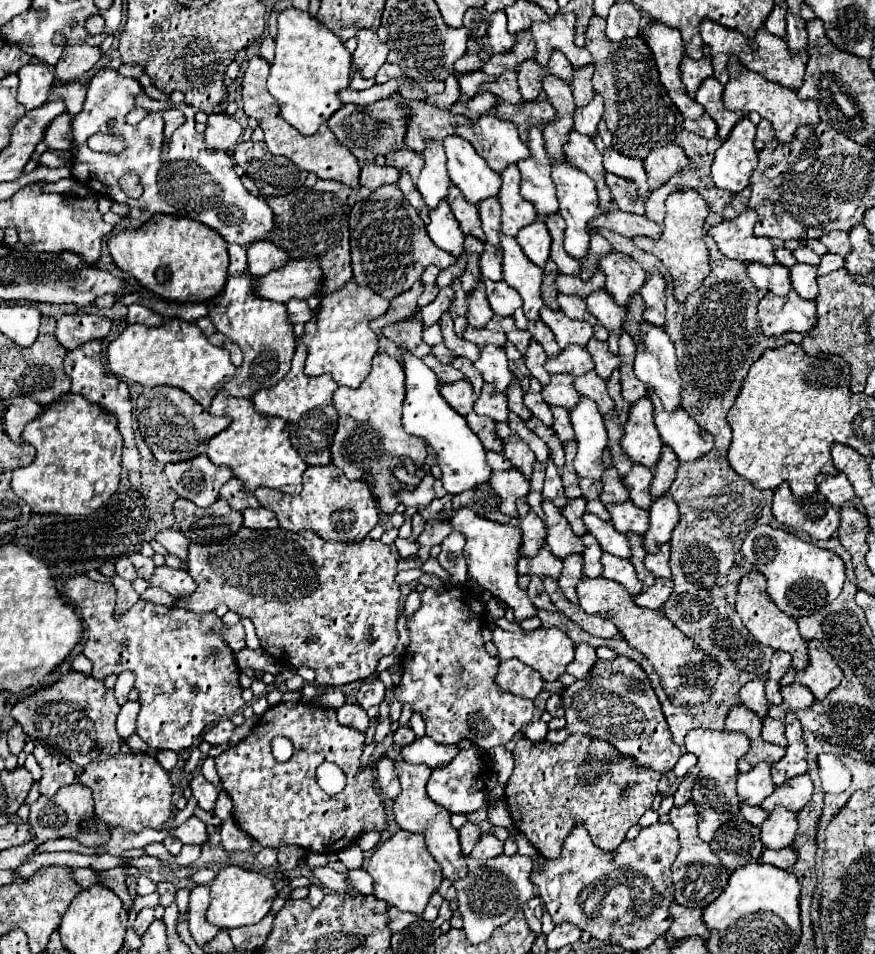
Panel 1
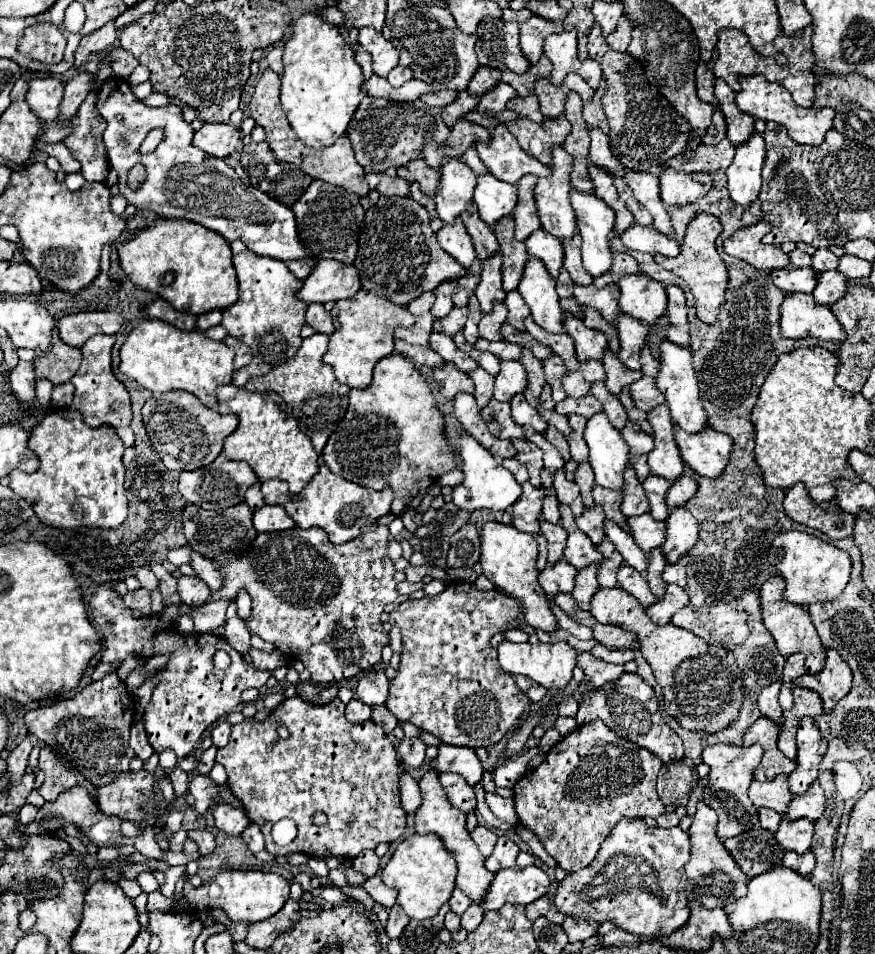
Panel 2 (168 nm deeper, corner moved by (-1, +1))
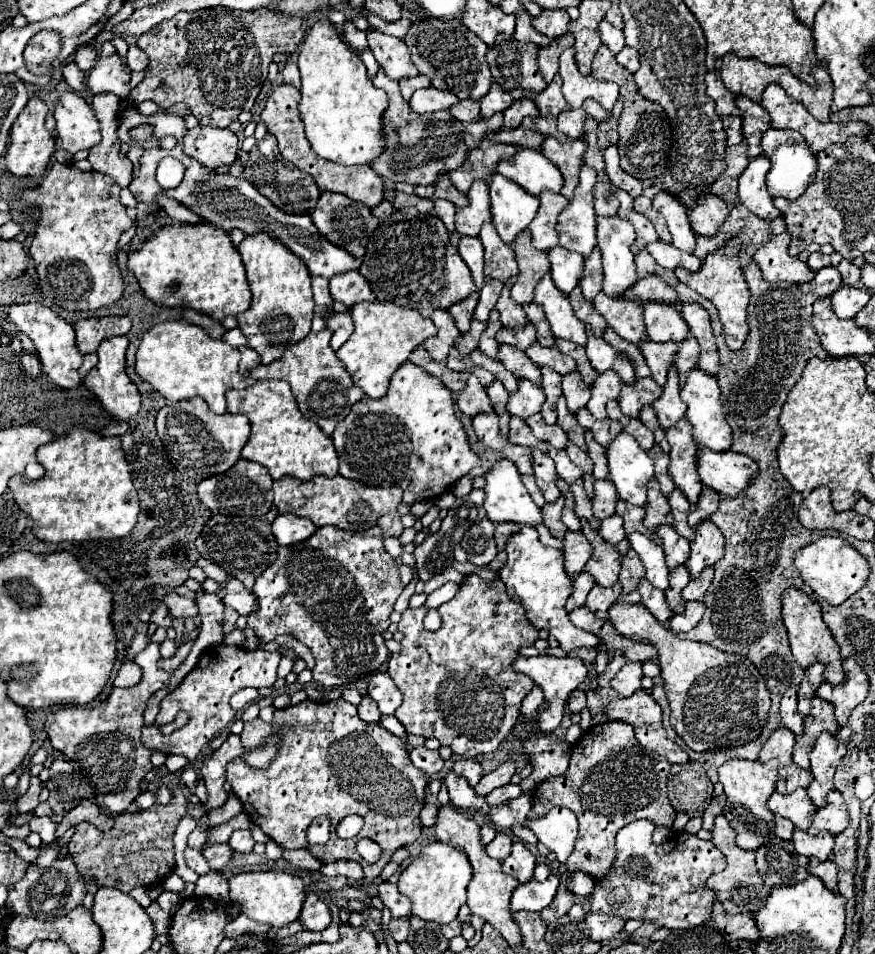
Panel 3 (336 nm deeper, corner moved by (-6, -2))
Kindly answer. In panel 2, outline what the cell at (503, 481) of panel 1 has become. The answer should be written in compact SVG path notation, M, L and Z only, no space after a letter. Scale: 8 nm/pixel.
M530 482L522 484L522 496L512 504L512 526L520 532L538 534L538 518L542 516L544 488L534 488Z

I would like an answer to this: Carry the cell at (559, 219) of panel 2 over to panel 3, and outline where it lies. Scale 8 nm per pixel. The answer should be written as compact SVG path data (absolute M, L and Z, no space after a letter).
M583 165L577 193L573 195L557 223L561 247L581 253L583 257L589 257L591 251L597 247L597 215L593 209L595 183L597 173L589 169L589 165Z

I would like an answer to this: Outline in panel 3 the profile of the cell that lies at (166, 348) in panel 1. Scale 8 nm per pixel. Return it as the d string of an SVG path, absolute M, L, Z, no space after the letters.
M165 321L145 333L137 351L135 369L139 377L149 381L167 399L167 403L201 397L213 413L221 415L227 411L225 393L231 387L241 387L241 377L237 373L239 359L239 349L209 337L201 327L187 321Z

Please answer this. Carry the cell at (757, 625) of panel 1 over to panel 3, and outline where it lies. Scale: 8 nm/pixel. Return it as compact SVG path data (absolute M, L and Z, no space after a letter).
M789 587L783 593L783 621L785 621L785 627L789 631L789 643L791 643L791 651L793 651L793 657L797 659L797 663L803 669L807 669L809 665L813 665L815 661L825 663L825 667L827 667L825 669L825 681L833 683L833 685L839 685L845 679L843 657L839 653L839 645L837 645L835 637L831 635L829 627L823 623L821 605L815 603L803 591L799 591L795 587Z

